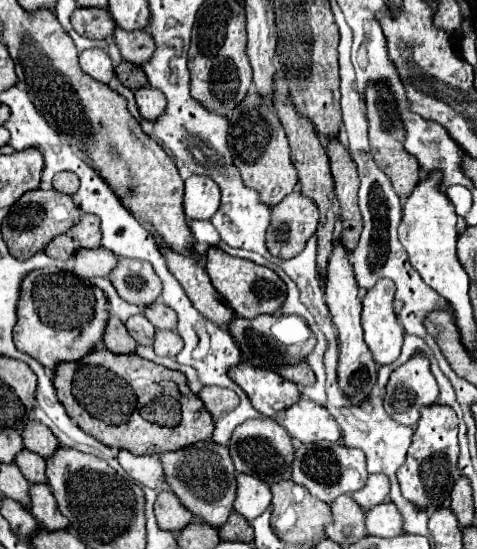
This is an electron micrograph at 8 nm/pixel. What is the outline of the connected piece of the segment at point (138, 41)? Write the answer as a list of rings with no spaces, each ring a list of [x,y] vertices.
[[[116,28],[114,40],[116,40],[124,60],[134,62],[138,66],[142,66],[146,60],[150,60],[154,50],[156,50],[156,44],[154,44],[152,36],[146,30],[132,30],[132,32],[128,32],[128,30]]]

